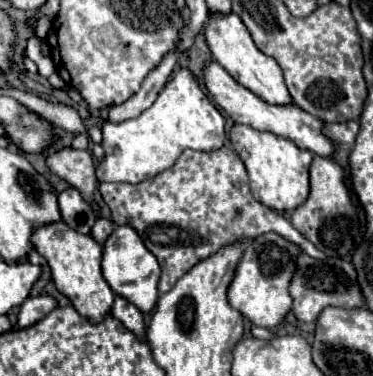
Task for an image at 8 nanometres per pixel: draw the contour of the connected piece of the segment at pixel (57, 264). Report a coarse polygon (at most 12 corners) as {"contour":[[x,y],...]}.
{"contour":[[65,221],[33,229],[55,287],[89,321],[115,297],[101,245]]}

